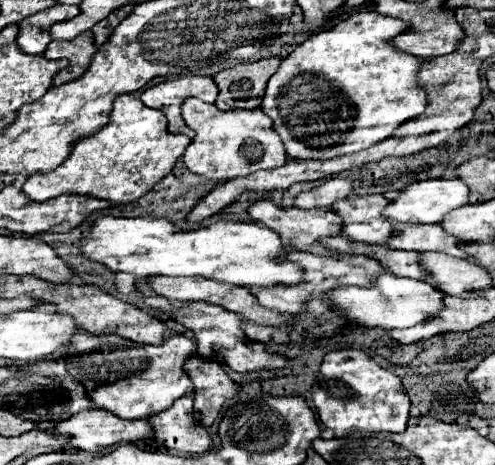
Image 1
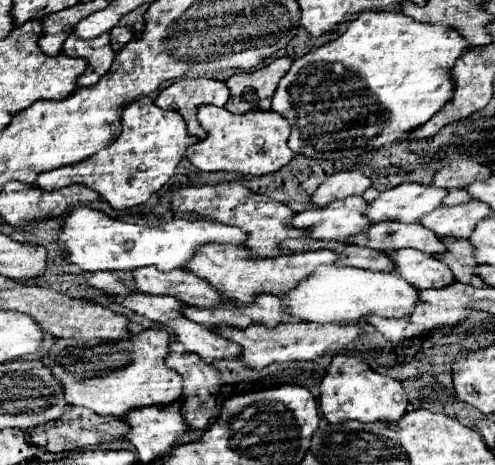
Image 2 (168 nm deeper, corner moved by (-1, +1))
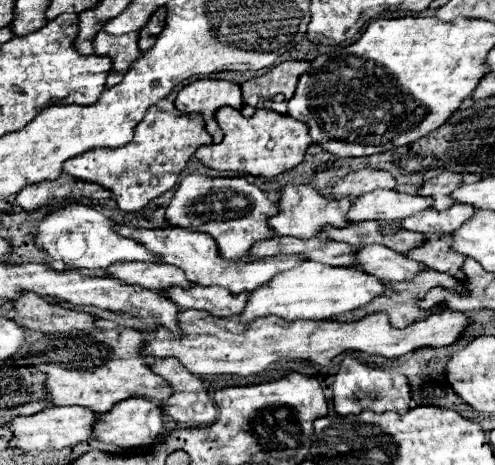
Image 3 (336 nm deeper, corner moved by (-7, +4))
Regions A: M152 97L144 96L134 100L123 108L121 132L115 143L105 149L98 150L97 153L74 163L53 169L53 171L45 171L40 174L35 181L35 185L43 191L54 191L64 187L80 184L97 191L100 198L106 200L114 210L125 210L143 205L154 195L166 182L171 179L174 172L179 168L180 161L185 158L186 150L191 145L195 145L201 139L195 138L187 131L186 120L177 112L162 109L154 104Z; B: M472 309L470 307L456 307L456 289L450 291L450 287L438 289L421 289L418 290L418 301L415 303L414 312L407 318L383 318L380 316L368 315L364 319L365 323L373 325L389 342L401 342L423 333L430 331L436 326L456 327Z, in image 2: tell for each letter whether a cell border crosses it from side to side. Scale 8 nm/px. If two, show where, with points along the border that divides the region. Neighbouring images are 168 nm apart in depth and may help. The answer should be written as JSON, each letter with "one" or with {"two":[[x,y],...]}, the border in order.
{"A":"one","B":"one"}

